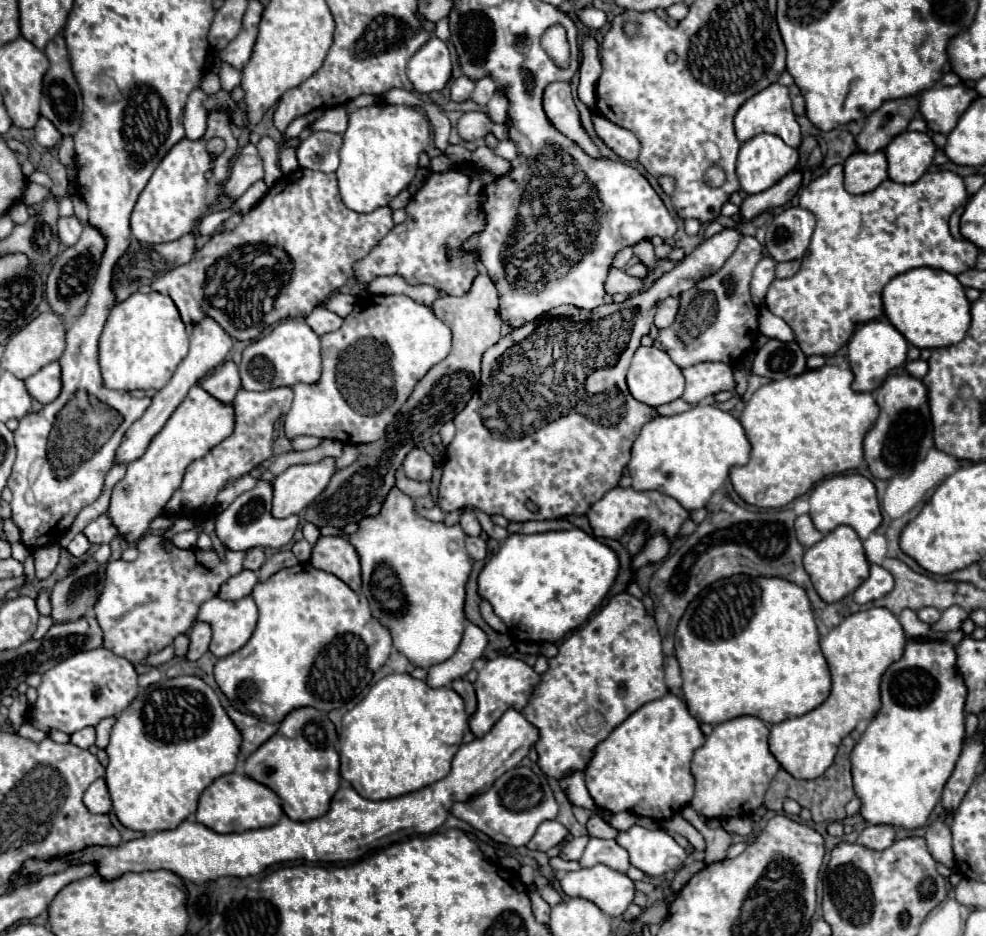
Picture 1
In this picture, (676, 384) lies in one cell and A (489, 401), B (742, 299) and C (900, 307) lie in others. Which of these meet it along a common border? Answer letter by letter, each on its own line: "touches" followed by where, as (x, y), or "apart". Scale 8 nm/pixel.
A: touches (628, 387)
B: touches (669, 356)
C: apart

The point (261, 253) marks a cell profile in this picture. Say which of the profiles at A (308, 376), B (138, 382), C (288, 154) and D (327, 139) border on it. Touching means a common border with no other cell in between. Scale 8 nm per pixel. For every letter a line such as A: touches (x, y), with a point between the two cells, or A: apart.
A: touches (275, 324)
B: touches (174, 304)
C: touches (291, 170)
D: touches (316, 170)

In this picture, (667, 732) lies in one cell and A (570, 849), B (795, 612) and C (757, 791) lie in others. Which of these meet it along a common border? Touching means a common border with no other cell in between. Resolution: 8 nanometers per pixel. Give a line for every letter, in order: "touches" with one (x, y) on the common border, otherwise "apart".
A: apart
B: touches (688, 709)
C: touches (690, 769)

